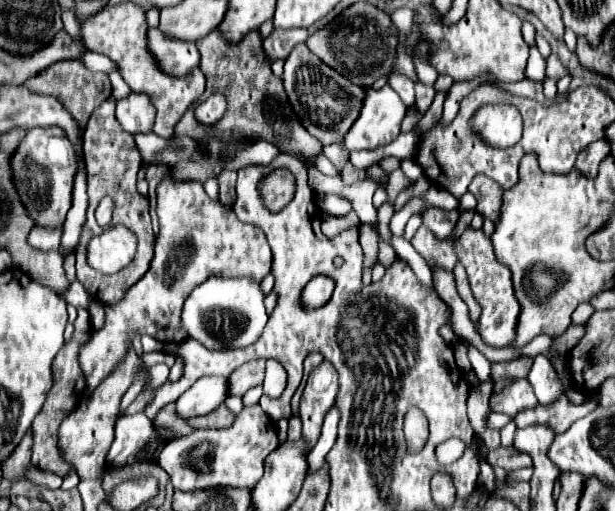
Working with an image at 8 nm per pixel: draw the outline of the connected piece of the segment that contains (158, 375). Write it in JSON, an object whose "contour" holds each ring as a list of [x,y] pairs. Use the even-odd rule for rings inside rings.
{"contour":[[[157,364],[148,368],[150,375],[150,384],[148,389],[154,389],[161,386],[168,380],[170,368],[165,364]]]}

